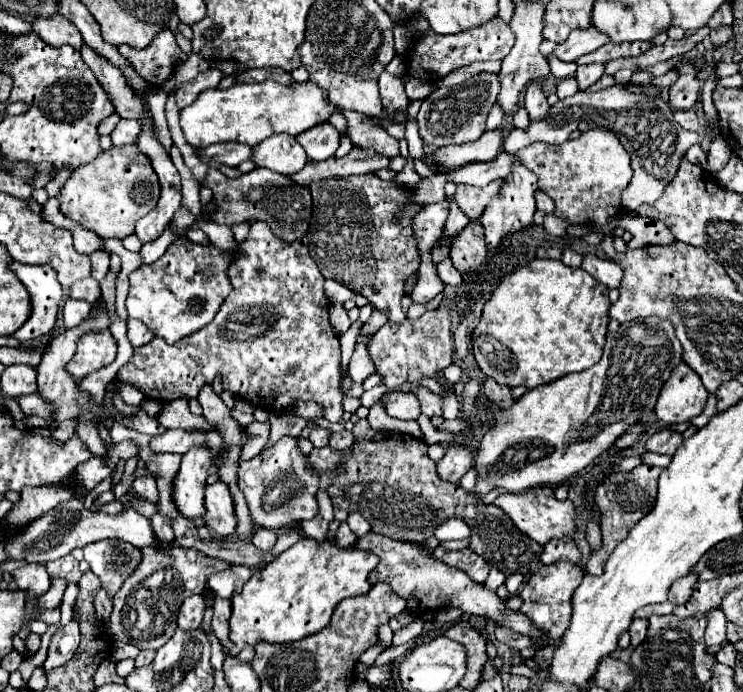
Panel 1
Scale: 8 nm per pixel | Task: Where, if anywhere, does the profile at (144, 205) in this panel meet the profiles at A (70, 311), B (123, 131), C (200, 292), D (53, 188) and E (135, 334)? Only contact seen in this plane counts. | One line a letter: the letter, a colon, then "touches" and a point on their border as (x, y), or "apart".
A: apart
B: touches (124, 144)
C: apart
D: touches (65, 182)
E: apart

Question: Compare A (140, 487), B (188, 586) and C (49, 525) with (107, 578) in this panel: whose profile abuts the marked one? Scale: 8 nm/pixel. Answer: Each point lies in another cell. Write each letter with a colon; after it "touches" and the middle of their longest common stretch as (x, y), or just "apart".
A: apart
B: touches (131, 574)
C: touches (113, 539)

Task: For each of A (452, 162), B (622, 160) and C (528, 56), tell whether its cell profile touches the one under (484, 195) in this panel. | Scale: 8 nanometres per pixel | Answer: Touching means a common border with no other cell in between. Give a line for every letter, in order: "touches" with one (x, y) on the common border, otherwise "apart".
A: apart
B: touches (480, 186)
C: apart

